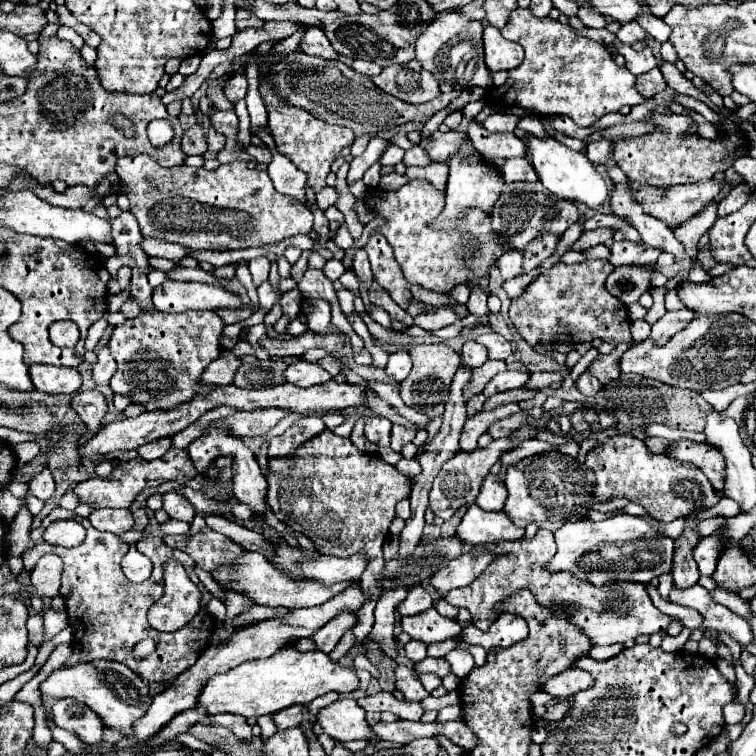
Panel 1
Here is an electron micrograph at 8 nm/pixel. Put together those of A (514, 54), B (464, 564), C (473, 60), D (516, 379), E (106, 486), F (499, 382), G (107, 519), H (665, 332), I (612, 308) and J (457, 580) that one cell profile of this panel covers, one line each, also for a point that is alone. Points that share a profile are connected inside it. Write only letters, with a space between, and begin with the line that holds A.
A
B J
C
D F
E
G
H
I

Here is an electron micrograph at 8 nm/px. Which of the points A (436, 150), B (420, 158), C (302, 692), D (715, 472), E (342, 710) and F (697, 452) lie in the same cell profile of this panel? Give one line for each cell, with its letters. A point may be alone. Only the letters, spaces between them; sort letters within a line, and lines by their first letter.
A
B
C
D F
E

